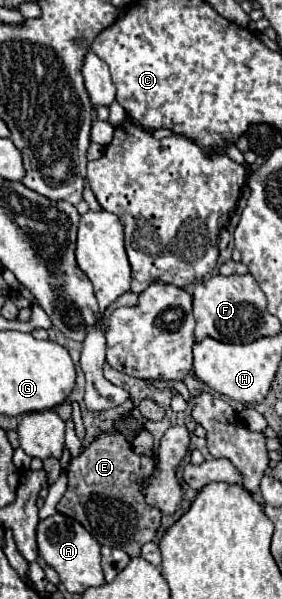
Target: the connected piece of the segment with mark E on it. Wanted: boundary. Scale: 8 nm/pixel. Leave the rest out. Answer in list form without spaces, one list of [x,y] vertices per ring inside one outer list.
[[[101,431],[91,445],[71,461],[67,493],[57,503],[57,513],[79,521],[101,545],[117,547],[139,557],[141,547],[155,537],[161,511],[145,503],[143,485],[153,477],[155,463],[137,455],[121,433]]]

